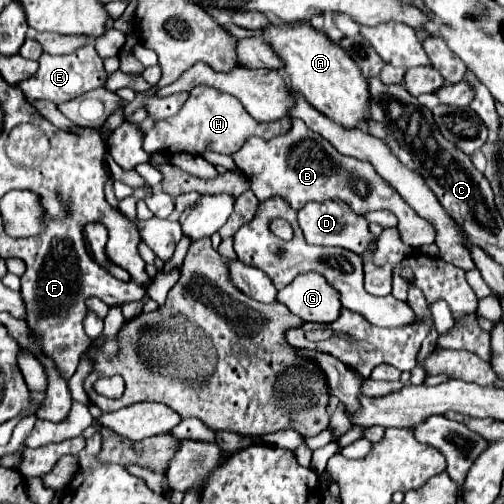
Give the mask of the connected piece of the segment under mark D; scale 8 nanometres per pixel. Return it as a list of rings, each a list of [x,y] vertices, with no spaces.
[[[309,201],[303,209],[297,211],[297,219],[307,243],[311,245],[335,245],[361,255],[371,241],[371,233],[367,229],[365,217],[351,211],[351,207],[347,207],[347,203],[343,201],[323,201],[323,203]]]

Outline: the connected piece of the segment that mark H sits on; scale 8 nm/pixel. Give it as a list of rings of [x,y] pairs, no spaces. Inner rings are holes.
[[[201,85],[201,87],[195,87],[189,91],[189,99],[177,115],[173,115],[167,121],[155,123],[153,129],[147,131],[143,149],[147,153],[167,153],[167,155],[171,155],[171,153],[203,155],[205,151],[233,155],[235,151],[239,151],[239,147],[243,147],[243,143],[249,137],[257,135],[263,139],[271,139],[271,137],[287,133],[289,127],[291,127],[289,117],[271,121],[271,123],[257,123],[245,111],[245,107],[239,103],[239,99],[235,99],[233,95],[227,95],[227,93],[219,93],[217,89]]]

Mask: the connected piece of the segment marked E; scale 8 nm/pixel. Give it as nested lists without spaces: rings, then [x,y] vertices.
[[[89,43],[81,49],[77,49],[75,53],[71,55],[49,55],[49,53],[43,53],[41,59],[39,59],[39,69],[37,73],[31,77],[31,79],[25,79],[19,83],[21,91],[25,93],[27,101],[33,101],[33,99],[49,99],[53,101],[55,105],[61,105],[61,103],[67,103],[71,99],[75,99],[77,95],[85,93],[85,91],[91,91],[91,89],[97,89],[97,87],[103,87],[107,81],[107,73],[103,69],[103,59],[99,57],[99,53],[95,51],[95,47]]]

